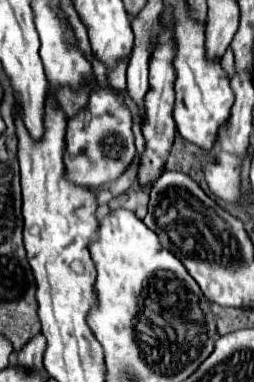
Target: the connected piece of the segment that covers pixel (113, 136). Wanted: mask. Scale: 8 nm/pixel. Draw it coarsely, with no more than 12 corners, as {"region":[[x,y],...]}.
{"region":[[104,88],[68,120],[66,180],[96,188],[128,168],[130,110]]}

